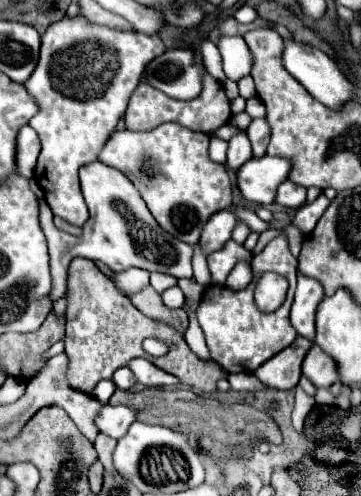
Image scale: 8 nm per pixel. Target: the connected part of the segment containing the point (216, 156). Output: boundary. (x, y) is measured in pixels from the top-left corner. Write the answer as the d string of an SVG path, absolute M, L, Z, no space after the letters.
M210 136L210 158L218 164L224 164L226 160L226 150L228 150L228 142L218 138L218 136Z

